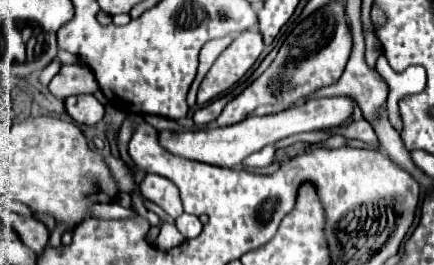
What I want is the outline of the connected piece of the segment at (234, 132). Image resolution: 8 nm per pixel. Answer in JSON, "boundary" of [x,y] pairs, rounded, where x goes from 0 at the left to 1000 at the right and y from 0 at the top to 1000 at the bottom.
{"boundary":[[[804,366],[717,374],[689,404],[675,404],[675,411],[634,426],[634,434],[611,434],[611,442],[578,434],[574,449],[565,449],[546,472],[528,472],[528,479],[477,479],[463,494],[389,494],[389,487],[380,487],[380,494],[366,494],[366,525],[371,525],[371,547],[385,570],[394,570],[399,585],[417,585],[426,600],[468,608],[468,615],[500,623],[500,630],[551,630],[578,577],[592,577],[611,547],[638,540],[643,525],[657,525],[675,502],[786,472],[800,442],[809,442],[813,396],[818,396],[813,374],[804,374]]]}

